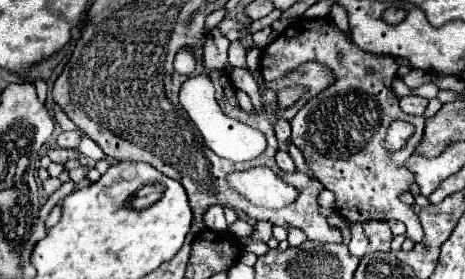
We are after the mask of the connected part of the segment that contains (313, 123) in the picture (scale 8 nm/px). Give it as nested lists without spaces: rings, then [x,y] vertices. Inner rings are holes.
[[[299,18],[263,50],[263,56],[267,56],[267,50],[271,50],[269,58],[265,58],[267,80],[275,80],[310,61],[335,72],[337,82],[323,90],[291,120],[291,142],[303,152],[311,176],[335,194],[335,212],[347,222],[401,220],[405,222],[406,238],[419,242],[423,238],[419,218],[409,204],[399,200],[399,194],[409,190],[409,184],[413,182],[413,174],[405,170],[405,160],[423,140],[425,118],[409,116],[399,110],[399,100],[391,90],[391,80],[397,76],[399,68],[395,58],[361,50],[331,22],[331,18]],[[393,120],[411,122],[415,134],[403,150],[387,152],[381,142]]]

